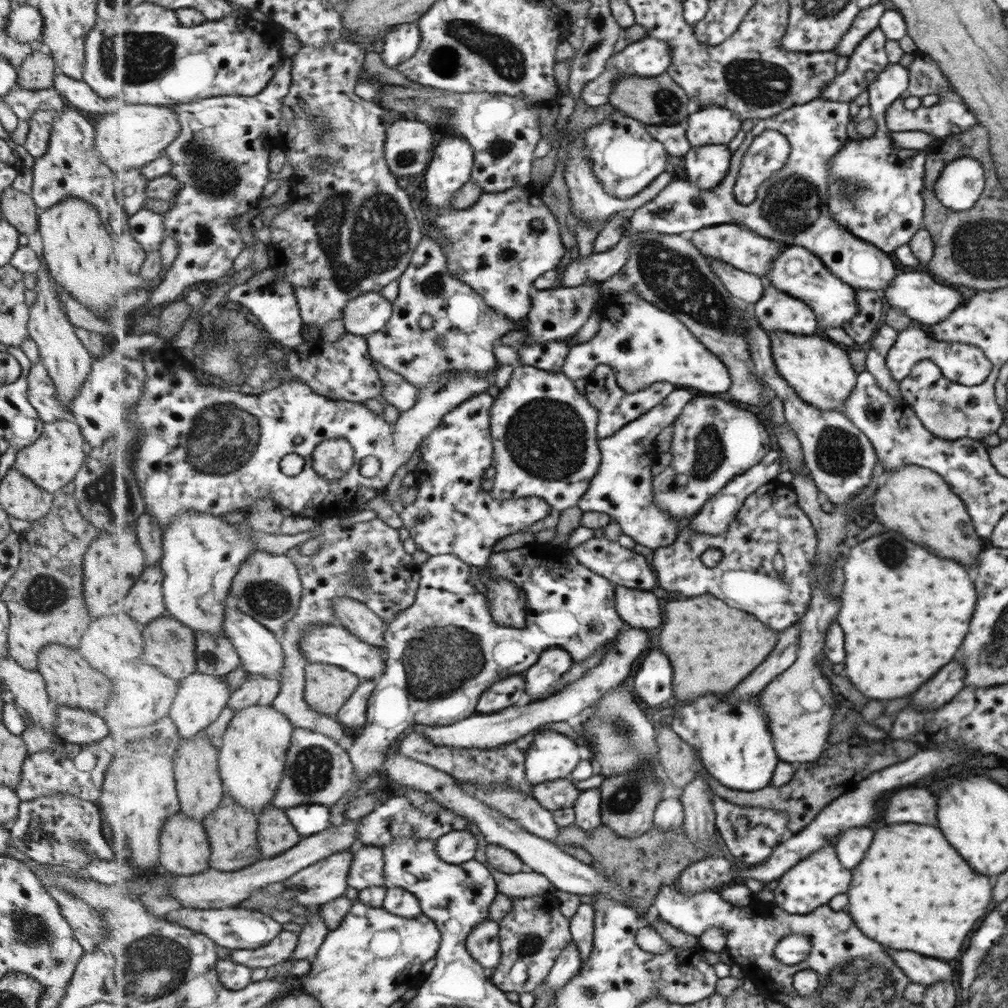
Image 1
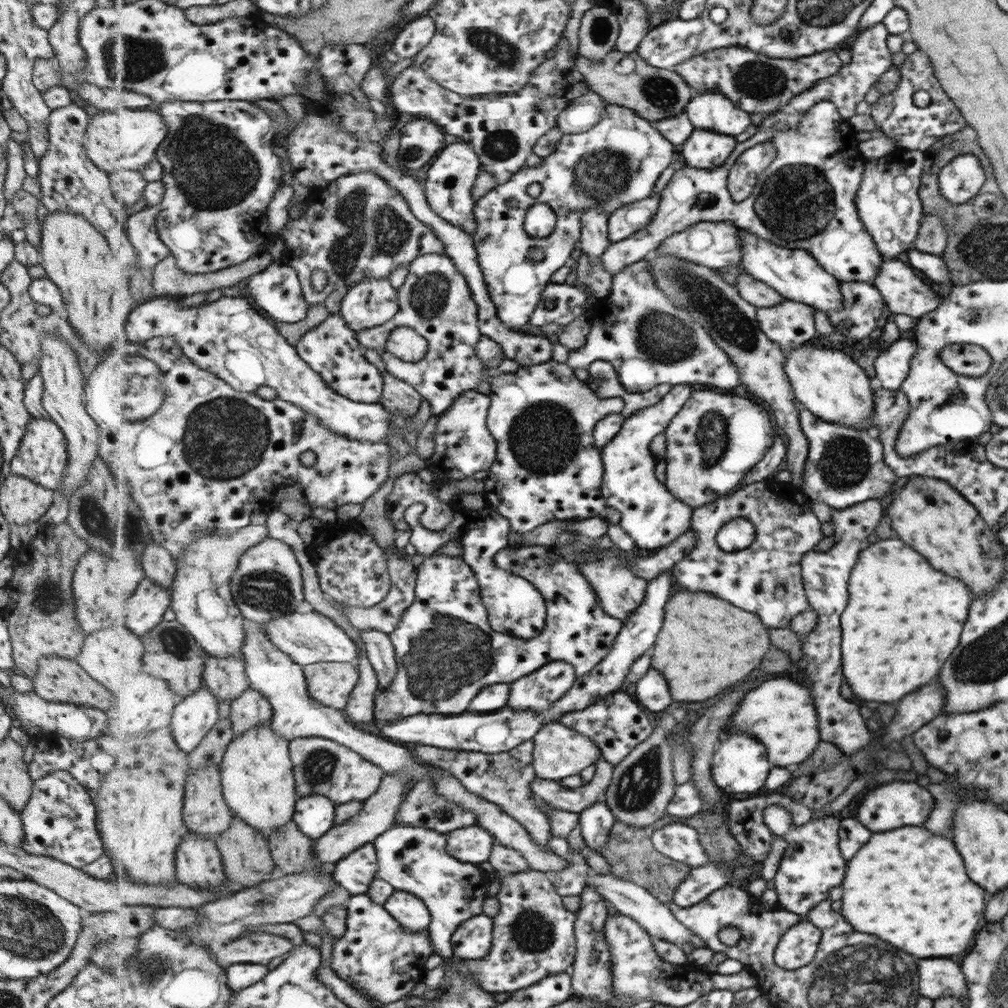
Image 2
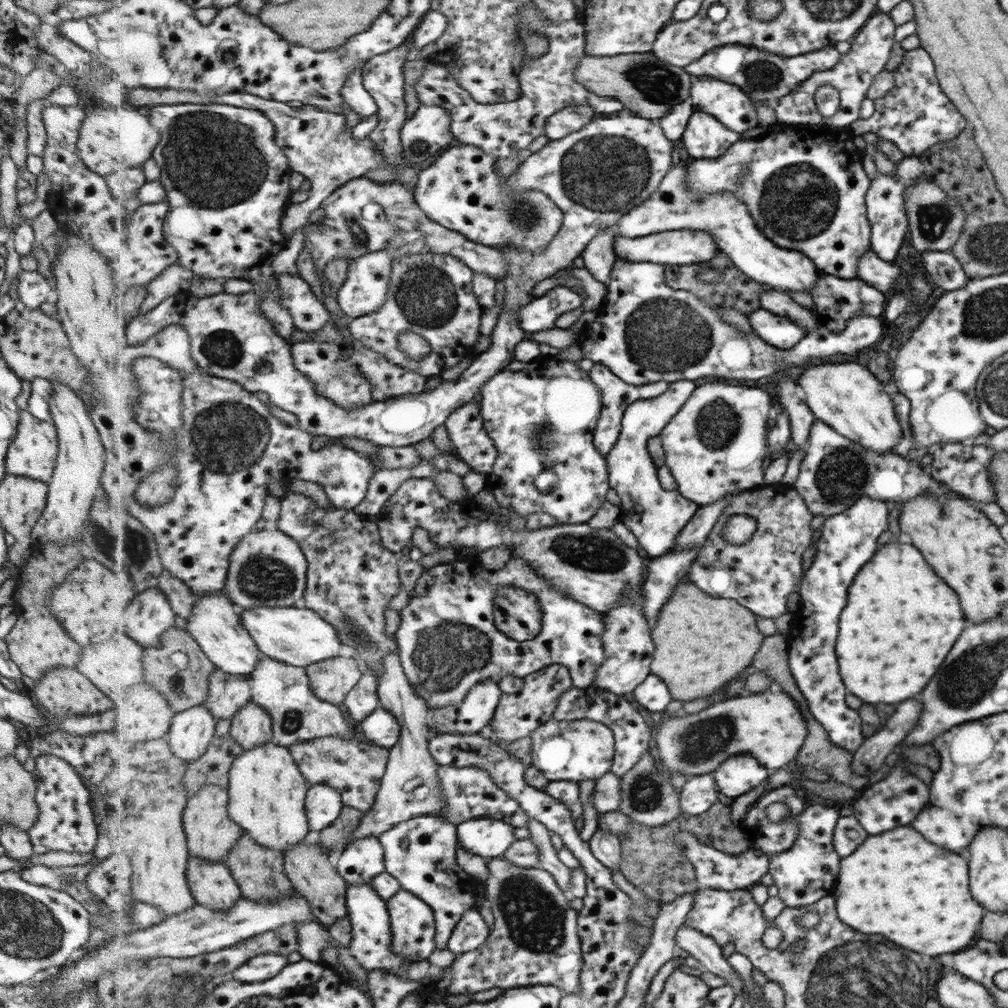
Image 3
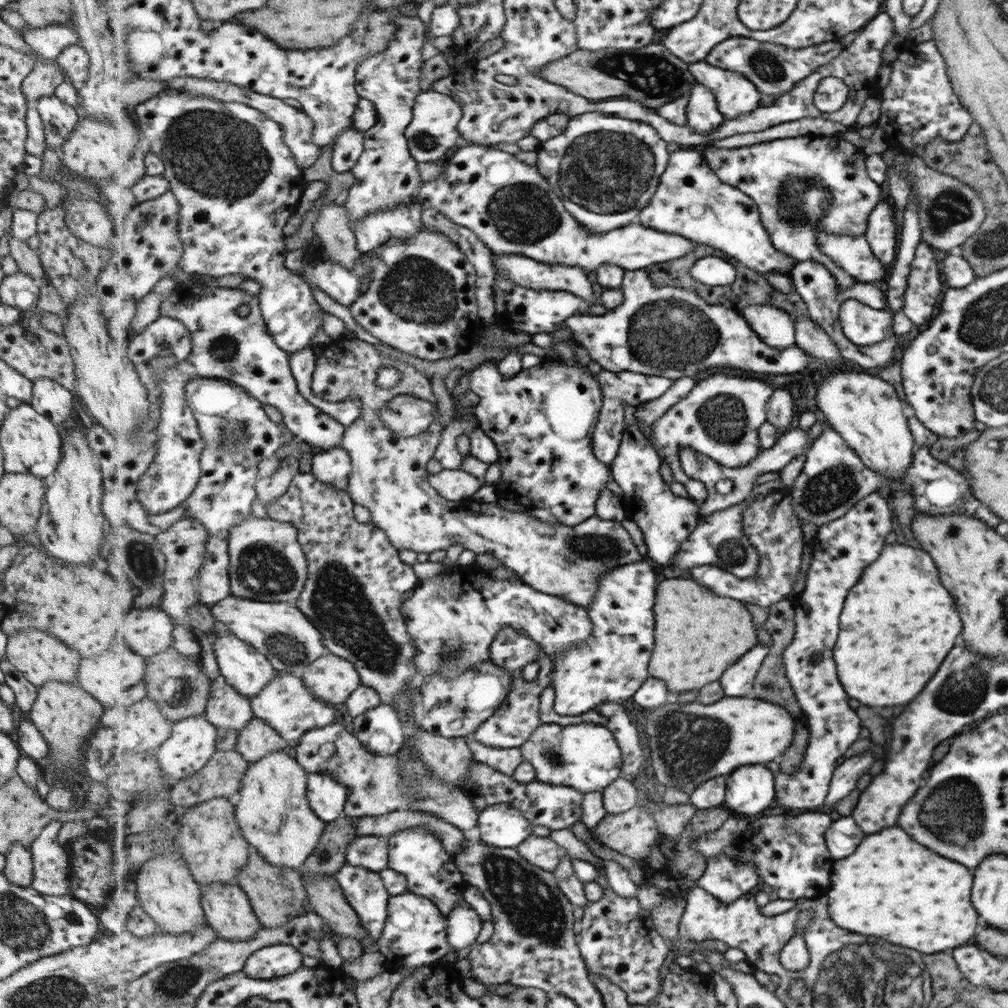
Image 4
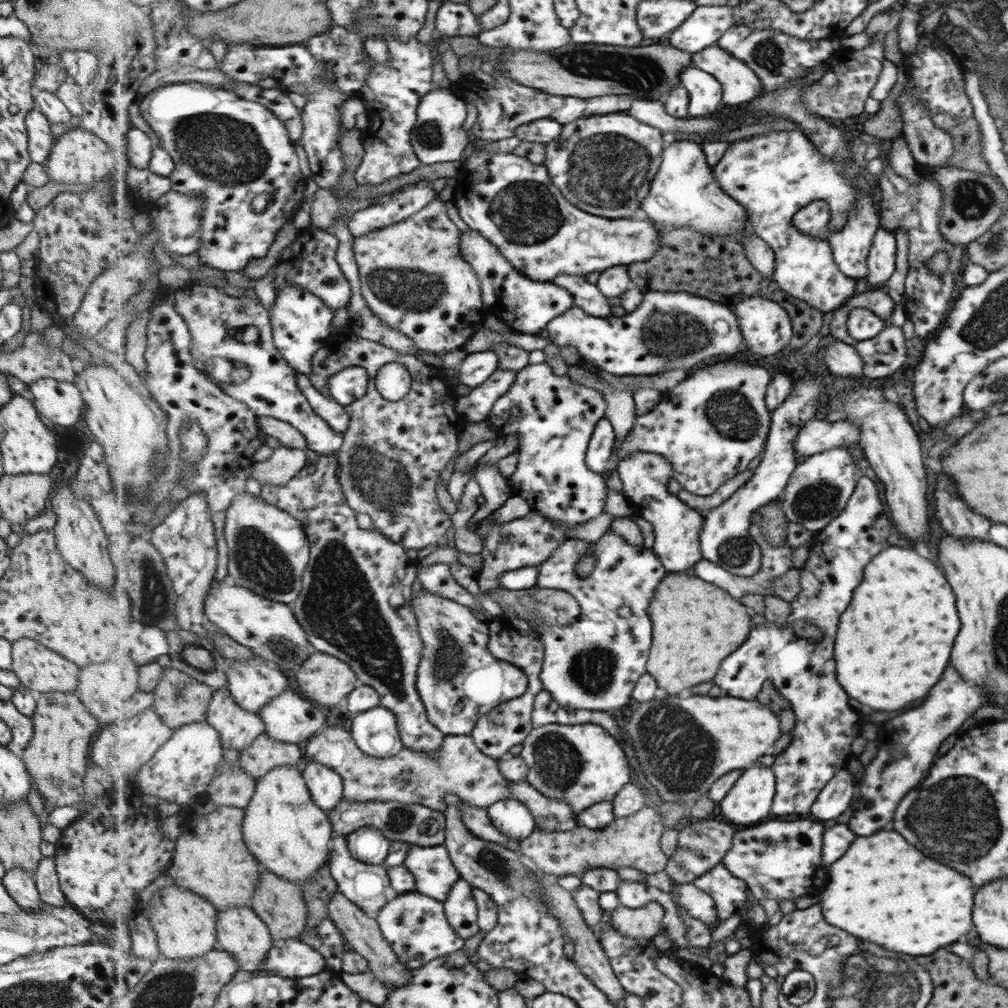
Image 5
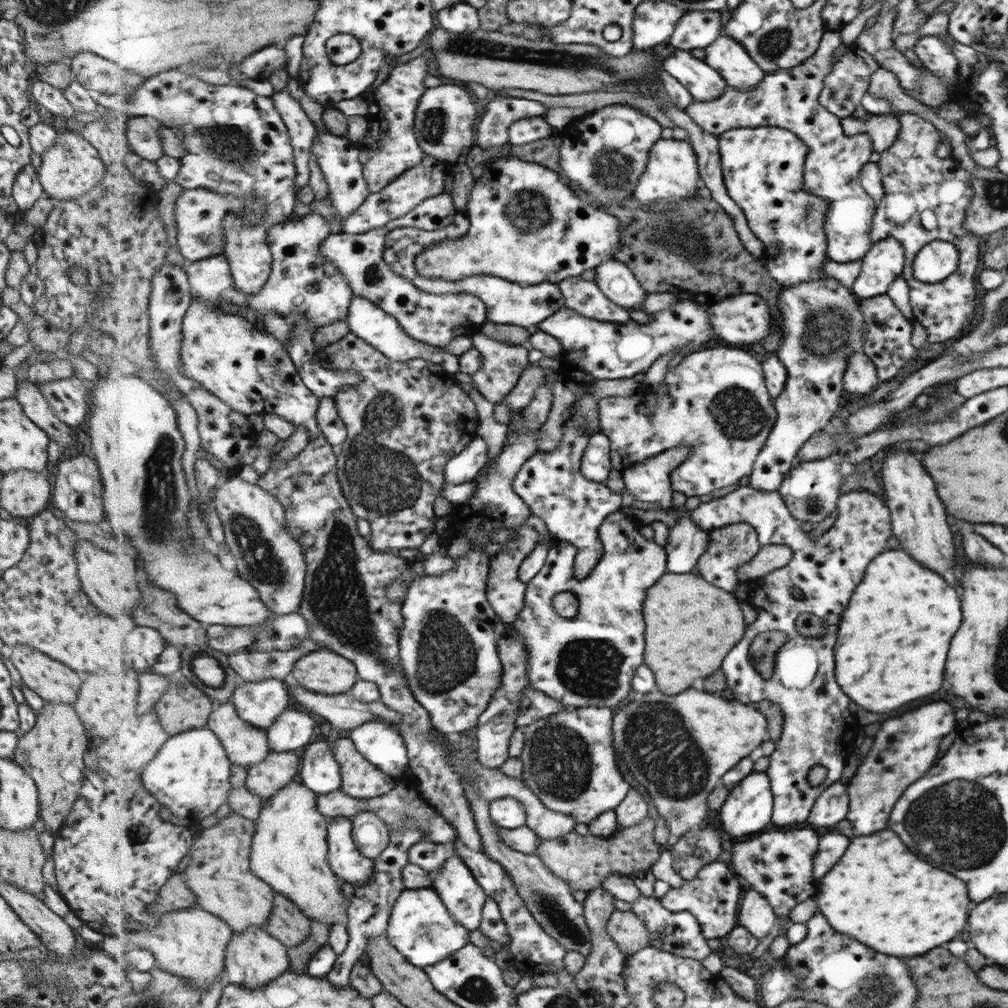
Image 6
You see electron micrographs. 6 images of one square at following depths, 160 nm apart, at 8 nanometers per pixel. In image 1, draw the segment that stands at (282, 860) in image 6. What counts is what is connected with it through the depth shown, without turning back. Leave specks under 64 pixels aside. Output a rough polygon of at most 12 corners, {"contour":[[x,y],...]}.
{"contour":[[274,706],[234,713],[218,743],[226,794],[275,807],[295,729]]}

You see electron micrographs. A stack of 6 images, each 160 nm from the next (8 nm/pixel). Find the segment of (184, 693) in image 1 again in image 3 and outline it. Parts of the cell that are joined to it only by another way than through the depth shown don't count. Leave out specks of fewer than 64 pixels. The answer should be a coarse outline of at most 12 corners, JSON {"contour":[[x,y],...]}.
{"contour":[[205,704],[176,713],[167,734],[186,763],[201,758],[217,722]]}

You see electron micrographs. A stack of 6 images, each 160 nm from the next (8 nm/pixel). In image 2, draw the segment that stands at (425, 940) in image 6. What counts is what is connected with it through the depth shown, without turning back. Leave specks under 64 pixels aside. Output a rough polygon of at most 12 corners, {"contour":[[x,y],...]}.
{"contour":[[396,890],[384,908],[410,931],[430,928],[431,911]]}

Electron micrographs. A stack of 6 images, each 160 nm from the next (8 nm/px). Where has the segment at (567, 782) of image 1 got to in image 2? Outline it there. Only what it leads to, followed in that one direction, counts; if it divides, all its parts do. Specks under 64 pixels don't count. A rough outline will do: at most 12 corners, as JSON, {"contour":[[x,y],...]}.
{"contour":[[603,756],[593,780],[569,790],[535,778],[534,796],[555,809],[581,814],[605,800],[615,768]]}

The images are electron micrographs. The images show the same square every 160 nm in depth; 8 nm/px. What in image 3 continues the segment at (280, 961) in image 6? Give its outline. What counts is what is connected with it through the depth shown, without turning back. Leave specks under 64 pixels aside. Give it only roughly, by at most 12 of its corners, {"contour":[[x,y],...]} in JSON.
{"contour":[[190,857],[196,902],[229,912],[242,888],[223,861]]}

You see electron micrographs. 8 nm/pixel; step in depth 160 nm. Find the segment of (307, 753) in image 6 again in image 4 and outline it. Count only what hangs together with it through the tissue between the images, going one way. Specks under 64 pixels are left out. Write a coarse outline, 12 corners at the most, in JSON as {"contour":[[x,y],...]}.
{"contour":[[327,774],[308,776],[315,814],[330,823],[345,815],[348,789]]}

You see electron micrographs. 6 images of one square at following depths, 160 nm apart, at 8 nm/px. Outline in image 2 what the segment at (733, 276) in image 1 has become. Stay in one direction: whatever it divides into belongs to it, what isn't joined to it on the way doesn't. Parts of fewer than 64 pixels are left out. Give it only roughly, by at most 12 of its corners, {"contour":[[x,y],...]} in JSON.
{"contour":[[747,272],[738,278],[738,293],[759,308],[783,302],[779,292]]}

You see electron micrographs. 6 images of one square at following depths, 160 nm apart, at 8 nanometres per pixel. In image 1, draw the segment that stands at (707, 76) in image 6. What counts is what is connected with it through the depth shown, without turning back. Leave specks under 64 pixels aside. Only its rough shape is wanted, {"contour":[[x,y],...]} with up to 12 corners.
{"contour":[[728,144],[693,146],[687,177],[701,190],[730,174]]}

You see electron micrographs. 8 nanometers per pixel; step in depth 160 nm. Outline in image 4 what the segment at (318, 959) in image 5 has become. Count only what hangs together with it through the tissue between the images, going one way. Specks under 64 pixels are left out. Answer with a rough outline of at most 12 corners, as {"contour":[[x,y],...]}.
{"contour":[[291,945],[267,946],[250,956],[244,971],[275,979],[303,967]]}

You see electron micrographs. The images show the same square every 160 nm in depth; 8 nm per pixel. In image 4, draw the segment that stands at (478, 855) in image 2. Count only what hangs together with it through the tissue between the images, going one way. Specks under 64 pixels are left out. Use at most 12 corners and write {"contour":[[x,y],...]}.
{"contour":[[509,804],[481,811],[480,840],[491,847],[526,843],[535,826]]}

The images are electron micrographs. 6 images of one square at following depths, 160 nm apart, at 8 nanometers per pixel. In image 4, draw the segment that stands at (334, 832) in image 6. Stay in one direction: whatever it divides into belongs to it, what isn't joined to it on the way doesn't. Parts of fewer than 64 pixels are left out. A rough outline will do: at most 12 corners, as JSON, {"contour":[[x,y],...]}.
{"contour":[[347,862],[335,875],[378,944],[391,898],[380,873]]}

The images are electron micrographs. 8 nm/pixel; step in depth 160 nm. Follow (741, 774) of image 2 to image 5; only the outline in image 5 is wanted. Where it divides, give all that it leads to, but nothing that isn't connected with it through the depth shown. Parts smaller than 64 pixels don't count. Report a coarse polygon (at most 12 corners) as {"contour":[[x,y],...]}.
{"contour":[[772,767],[745,770],[719,804],[721,818],[753,826],[774,817]]}

